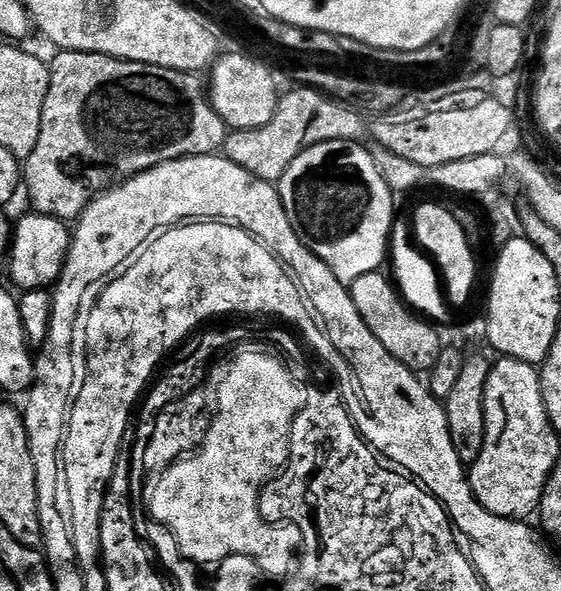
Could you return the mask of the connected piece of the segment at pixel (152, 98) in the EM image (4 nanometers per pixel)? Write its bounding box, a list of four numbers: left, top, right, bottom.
[22,50,230,222]

